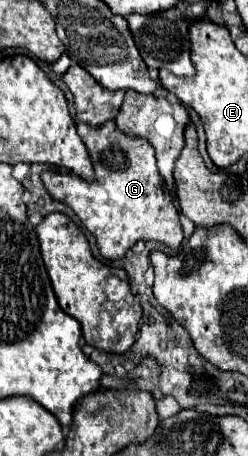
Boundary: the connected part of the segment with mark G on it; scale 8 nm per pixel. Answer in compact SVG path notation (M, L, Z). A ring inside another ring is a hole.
M107 121L99 127L77 123L77 131L93 163L99 165L99 181L105 183L87 183L71 173L45 171L41 179L51 197L75 211L85 229L97 239L97 247L105 259L121 259L137 241L159 241L169 249L177 249L183 241L179 213L157 171L151 143L147 143L147 139L129 139L115 127L115 121Z

